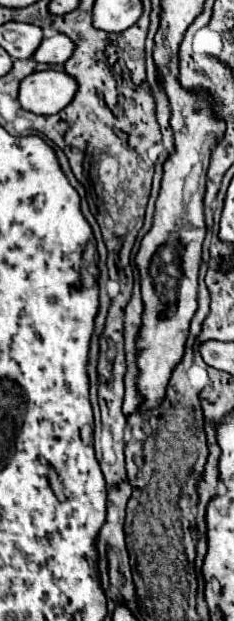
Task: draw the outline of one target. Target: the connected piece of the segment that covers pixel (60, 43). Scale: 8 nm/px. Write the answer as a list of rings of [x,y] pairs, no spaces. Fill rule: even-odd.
[[[53,34],[51,38],[45,38],[39,48],[33,54],[35,62],[45,62],[45,64],[63,64],[65,60],[71,58],[75,44],[63,34]]]

